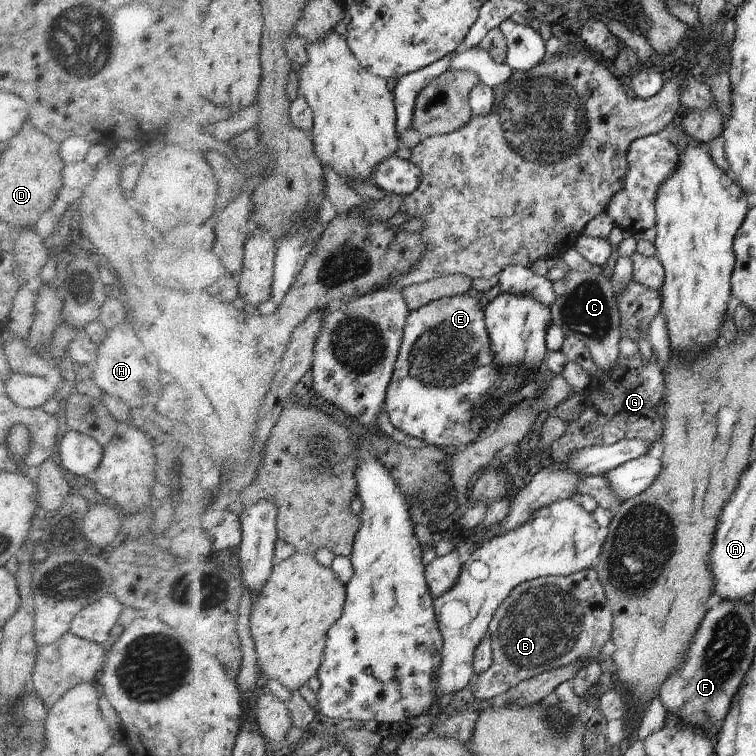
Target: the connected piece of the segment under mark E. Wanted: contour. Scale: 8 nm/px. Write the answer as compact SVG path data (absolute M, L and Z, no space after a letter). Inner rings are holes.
M472 293L442 297L412 312L384 406L395 427L410 436L422 438L430 445L442 446L442 449L448 446L462 449L476 442L493 420L502 418L514 404L518 404L515 399L517 392L526 382L538 380L539 376L528 374L526 369L507 372L495 363L484 319L484 310L480 308L480 302L472 298Z

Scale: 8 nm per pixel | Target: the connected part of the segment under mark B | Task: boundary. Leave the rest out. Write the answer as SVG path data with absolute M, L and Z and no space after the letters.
M584 569L582 572L565 577L538 577L522 583L503 601L491 621L489 636L493 648L491 667L478 675L475 686L465 689L463 698L477 705L498 694L504 694L524 679L541 675L543 672L568 667L579 661L588 661L588 665L592 660L598 661L602 656L602 647L610 640L612 632L610 607L604 586L597 577L595 569Z

